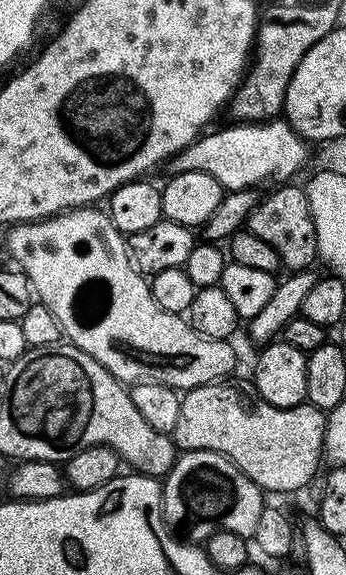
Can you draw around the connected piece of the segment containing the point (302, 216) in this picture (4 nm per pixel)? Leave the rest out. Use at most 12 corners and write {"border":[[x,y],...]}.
{"border":[[301,184],[259,200],[249,232],[287,270],[319,260],[316,223]]}

